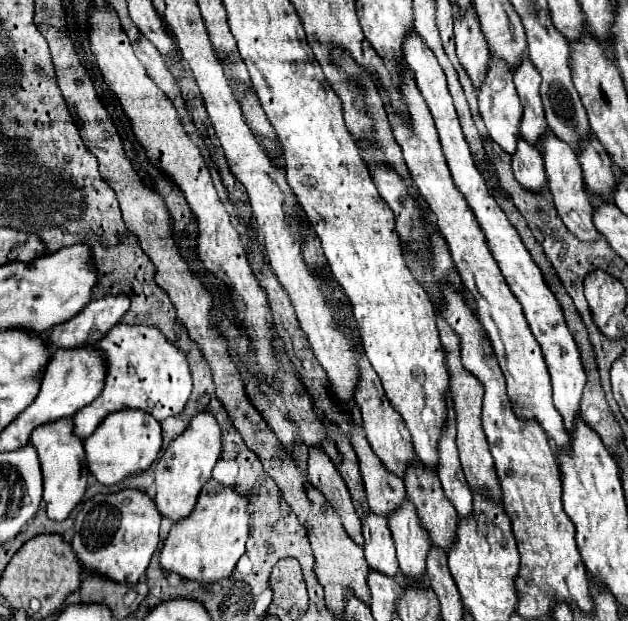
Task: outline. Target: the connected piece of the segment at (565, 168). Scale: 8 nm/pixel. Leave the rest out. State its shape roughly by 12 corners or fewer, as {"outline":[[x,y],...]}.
{"outline":[[539,139],[547,187],[569,231],[593,241],[593,205],[575,151]]}

